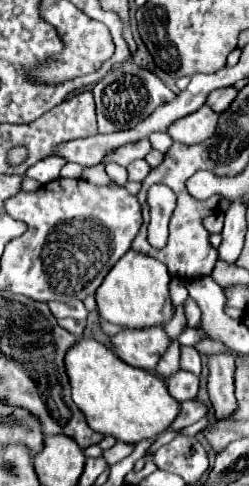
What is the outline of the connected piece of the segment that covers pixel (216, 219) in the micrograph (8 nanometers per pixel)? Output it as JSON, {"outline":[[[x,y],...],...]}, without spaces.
{"outline":[[[218,210],[216,214],[212,214],[212,216],[206,216],[204,220],[202,220],[202,224],[204,224],[204,228],[212,234],[212,232],[220,232],[222,230],[222,222],[224,222],[224,214]]]}

